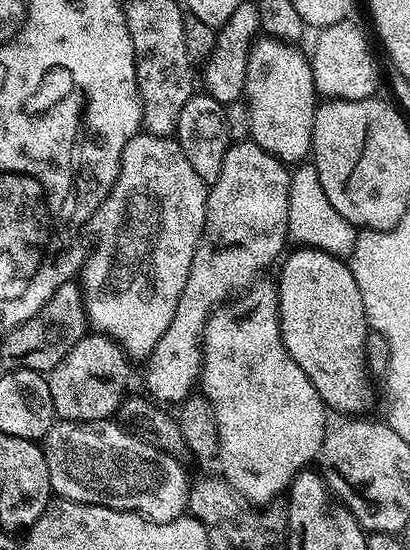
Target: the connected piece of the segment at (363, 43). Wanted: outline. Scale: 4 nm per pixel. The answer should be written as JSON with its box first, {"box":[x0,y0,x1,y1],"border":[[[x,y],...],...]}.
{"box":[311,20,378,100],"border":[[[353,20],[331,24],[318,34],[321,35],[313,42],[313,54],[311,50],[313,83],[318,95],[325,100],[363,100],[374,97],[378,93],[377,62],[373,59],[368,36]]]}

